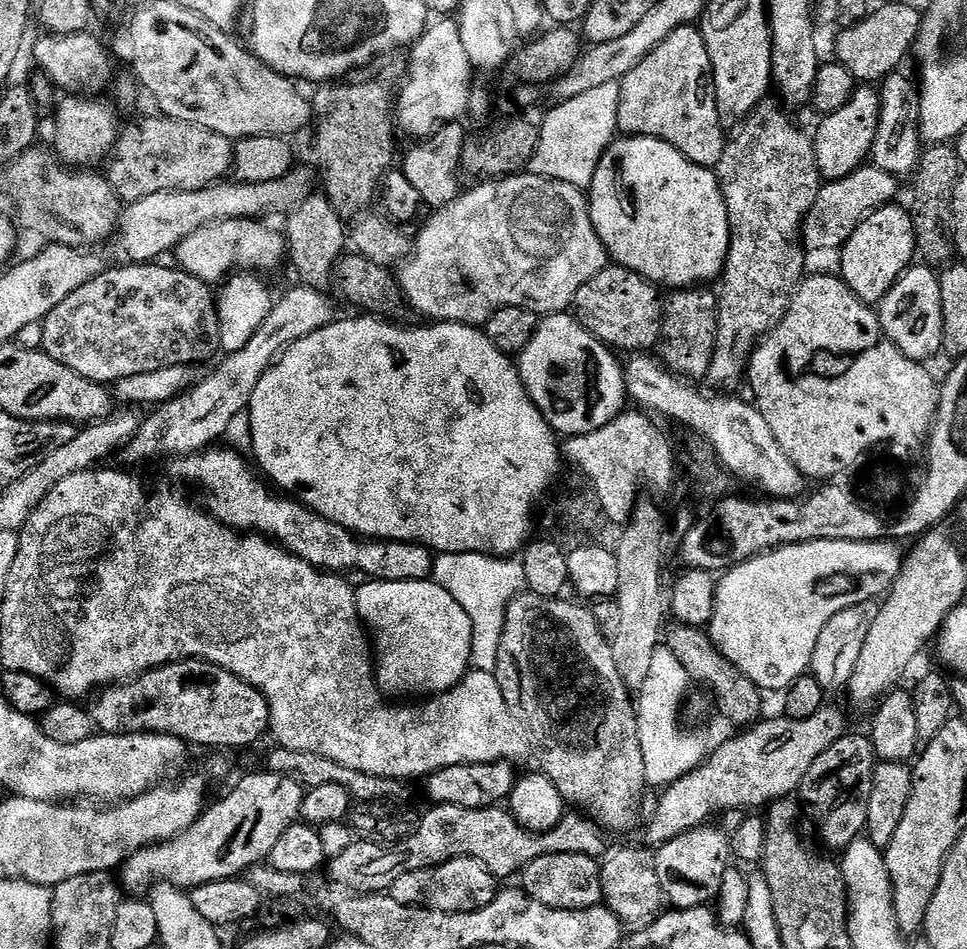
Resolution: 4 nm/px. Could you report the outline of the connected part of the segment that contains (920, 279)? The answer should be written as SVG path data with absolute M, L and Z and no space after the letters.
M919 263L907 268L907 270L892 283L891 288L884 293L878 305L878 315L880 325L884 327L884 335L887 336L889 340L893 340L911 360L924 362L927 361L927 356L930 355L935 348L939 349L941 347L944 338L944 323L942 322L939 277L935 271L931 272L931 270L927 268L927 266L929 267L927 263L924 263L925 265L918 264Z

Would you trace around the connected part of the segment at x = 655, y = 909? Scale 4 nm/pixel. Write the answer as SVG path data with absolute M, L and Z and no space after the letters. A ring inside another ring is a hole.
M611 845L600 859L599 866L605 907L621 921L642 924L662 910L664 899L661 883L658 882L655 855L647 847L639 847Z

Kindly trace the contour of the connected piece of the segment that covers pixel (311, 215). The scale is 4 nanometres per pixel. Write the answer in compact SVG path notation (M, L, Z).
M323 195L310 196L301 199L287 213L289 216L288 228L286 227L286 250L290 255L290 264L292 260L297 274L301 276L299 279L305 285L324 290L332 280L332 267L336 263L341 263L340 255L344 252L344 244L346 248L346 224Z

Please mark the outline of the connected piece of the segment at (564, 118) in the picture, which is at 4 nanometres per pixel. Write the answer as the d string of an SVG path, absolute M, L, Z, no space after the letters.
M612 81L552 106L544 120L539 121L538 146L527 171L534 176L545 176L581 190L587 189L600 159L617 135L616 115L619 101L620 85Z

